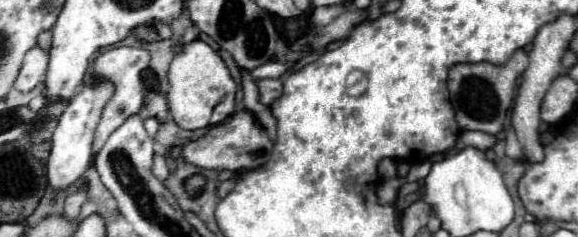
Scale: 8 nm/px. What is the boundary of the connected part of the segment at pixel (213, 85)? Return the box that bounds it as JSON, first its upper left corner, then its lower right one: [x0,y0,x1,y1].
[167,40,235,130]

